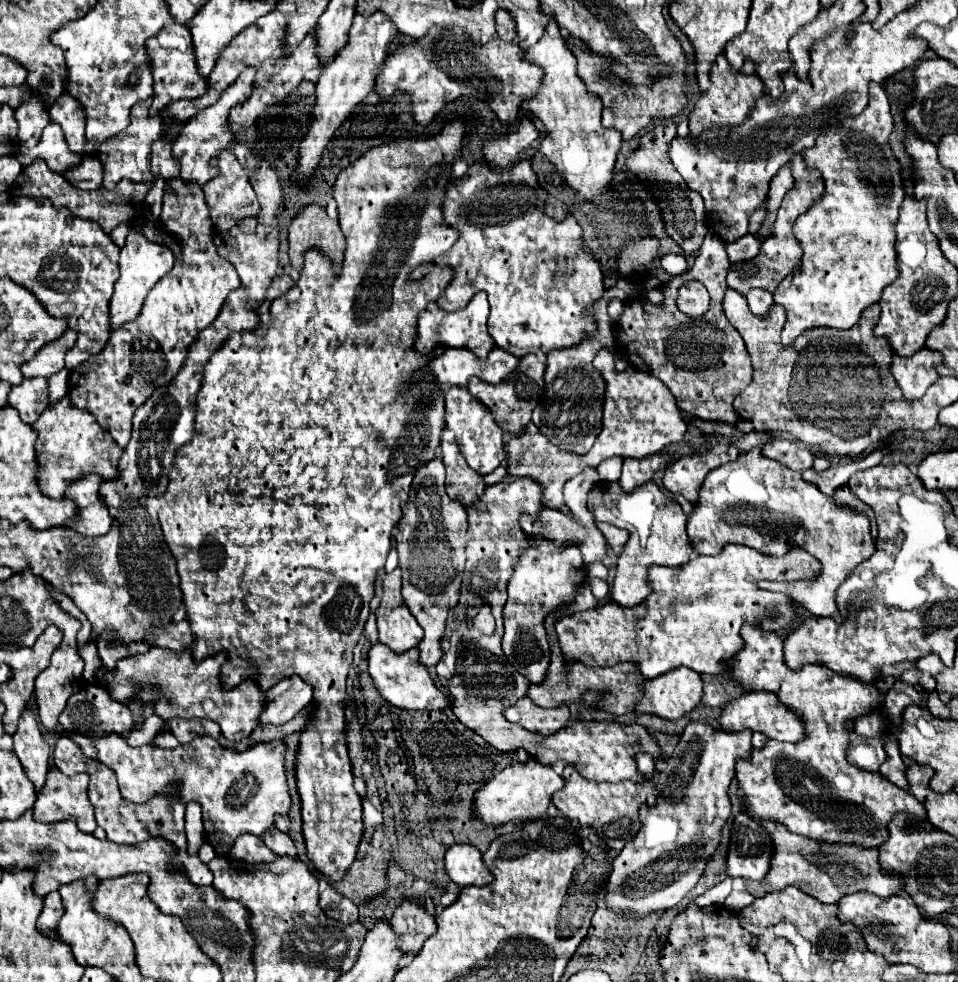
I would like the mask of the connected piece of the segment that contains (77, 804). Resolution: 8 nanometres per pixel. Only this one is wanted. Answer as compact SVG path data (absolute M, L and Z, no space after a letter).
M51 768L43 792L37 796L33 816L39 822L59 822L75 818L81 832L91 834L97 828L91 802L87 798L89 776L63 776L57 768Z

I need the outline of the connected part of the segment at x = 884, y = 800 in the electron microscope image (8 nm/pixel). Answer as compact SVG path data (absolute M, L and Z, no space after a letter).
M743 624L741 636L745 640L741 652L727 660L727 672L731 678L743 686L745 690L767 690L781 700L781 704L793 708L795 714L801 716L803 728L807 732L807 740L799 742L775 742L767 740L761 750L753 748L751 758L739 760L735 764L735 776L739 780L739 786L745 790L745 802L749 808L749 814L753 818L763 818L763 820L777 820L785 824L791 832L797 832L807 838L815 840L825 840L825 842L841 842L841 844L859 844L863 848L879 846L887 838L887 822L893 818L895 812L911 812L915 814L921 822L931 826L927 822L927 814L923 804L915 800L909 792L897 788L895 784L883 780L877 772L867 772L861 768L855 768L847 762L845 754L849 748L849 732L845 730L845 720L853 718L857 720L859 716L879 710L879 702L883 704L883 696L877 692L875 684L863 684L855 678L847 678L841 674L831 672L825 666L803 666L803 670L793 672L785 666L783 662L783 640L779 638L777 632L763 632L755 624Z

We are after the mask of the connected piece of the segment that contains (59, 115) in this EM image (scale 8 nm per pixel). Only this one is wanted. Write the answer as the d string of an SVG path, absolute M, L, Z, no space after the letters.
M63 94L49 110L51 122L57 122L63 128L63 134L67 138L67 144L73 152L81 154L85 146L85 112L81 112L81 106L73 102L75 98Z

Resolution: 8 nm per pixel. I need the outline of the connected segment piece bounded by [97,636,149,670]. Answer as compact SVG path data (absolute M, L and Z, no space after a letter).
M99 636L97 648L99 648L99 656L101 656L103 664L109 670L113 670L121 658L127 658L129 654L139 654L139 652L147 652L149 650L149 646L143 644L143 642L135 642L135 644L111 644L111 640L107 640L107 636Z

